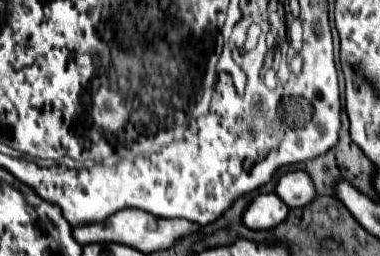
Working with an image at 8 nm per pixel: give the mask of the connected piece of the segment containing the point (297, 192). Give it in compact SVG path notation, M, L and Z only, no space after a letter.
M303 170L283 174L277 182L275 192L289 208L303 208L309 204L309 200L313 200L313 196L317 196L313 178Z

